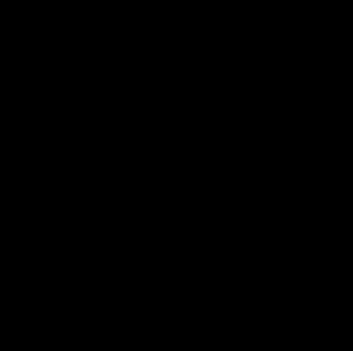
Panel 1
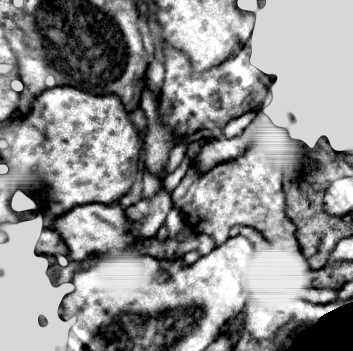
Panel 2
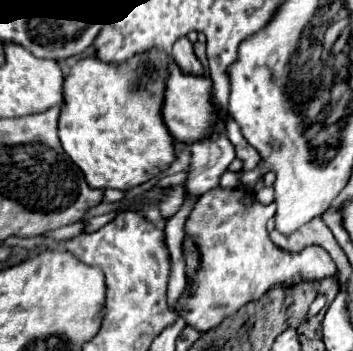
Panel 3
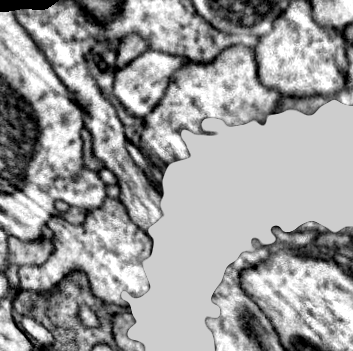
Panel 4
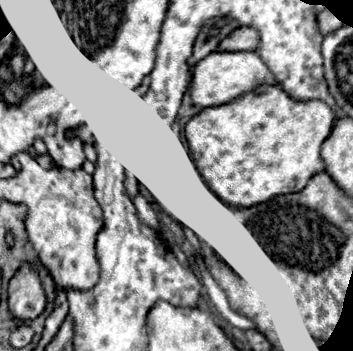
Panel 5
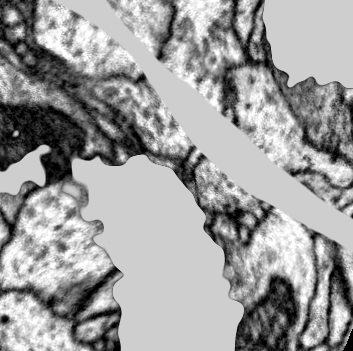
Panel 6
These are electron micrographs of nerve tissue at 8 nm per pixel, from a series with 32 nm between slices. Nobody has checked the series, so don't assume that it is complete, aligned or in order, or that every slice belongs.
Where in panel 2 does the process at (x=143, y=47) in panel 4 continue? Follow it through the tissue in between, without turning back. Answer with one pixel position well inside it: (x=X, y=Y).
(x=44, y=240)

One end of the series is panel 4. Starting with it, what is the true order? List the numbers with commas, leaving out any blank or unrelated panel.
4, 5, 6, 3, 2

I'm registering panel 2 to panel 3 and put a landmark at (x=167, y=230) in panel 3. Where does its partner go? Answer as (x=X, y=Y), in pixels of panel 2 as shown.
(x=194, y=146)

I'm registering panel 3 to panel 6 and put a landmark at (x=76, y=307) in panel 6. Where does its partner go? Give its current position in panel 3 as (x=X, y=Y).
(x=159, y=65)

